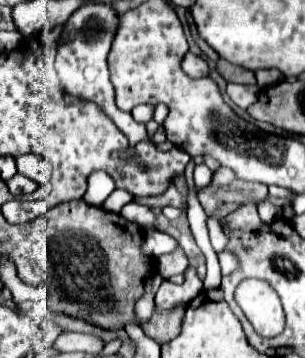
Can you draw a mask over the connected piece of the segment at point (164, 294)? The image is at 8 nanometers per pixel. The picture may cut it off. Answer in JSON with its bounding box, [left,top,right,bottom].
[155,268,203,312]

